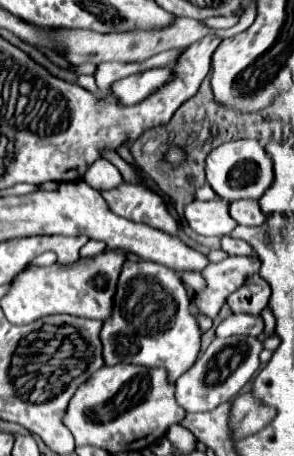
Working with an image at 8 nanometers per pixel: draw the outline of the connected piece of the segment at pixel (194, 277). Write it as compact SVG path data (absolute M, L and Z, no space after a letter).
M183 272L183 274L181 274L181 280L183 280L187 286L193 286L193 290L203 288L203 276L201 276L199 272Z

